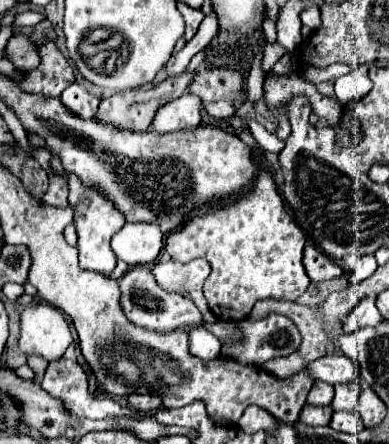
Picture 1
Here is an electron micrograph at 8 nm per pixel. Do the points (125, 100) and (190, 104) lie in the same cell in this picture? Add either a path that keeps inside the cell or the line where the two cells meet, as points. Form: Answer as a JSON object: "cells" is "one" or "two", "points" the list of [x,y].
{"cells":"two","points":[[150,129],[156,111],[162,105],[178,99],[178,97],[181,97],[188,91]]}

